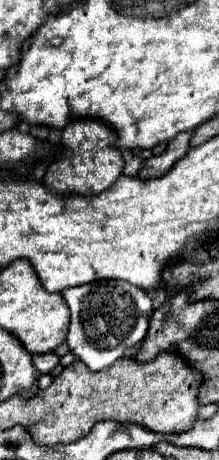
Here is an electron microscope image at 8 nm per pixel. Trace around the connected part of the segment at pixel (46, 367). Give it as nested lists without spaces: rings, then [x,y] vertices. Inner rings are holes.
[[[42,353],[42,355],[34,355],[34,365],[40,373],[52,373],[52,369],[58,365],[60,357],[56,353]]]

